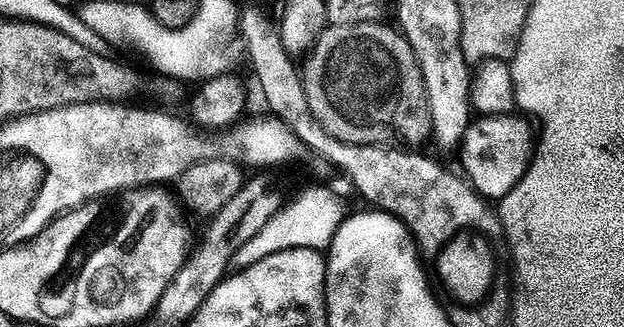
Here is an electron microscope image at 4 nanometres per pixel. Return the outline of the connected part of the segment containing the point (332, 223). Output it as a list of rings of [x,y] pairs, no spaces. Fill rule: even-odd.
[[[321,185],[307,187],[291,201],[286,200],[279,211],[267,219],[263,227],[235,251],[235,255],[231,257],[229,270],[237,272],[246,269],[251,263],[259,262],[269,254],[299,246],[326,250],[346,216],[347,208],[345,209],[345,203],[339,194]]]

